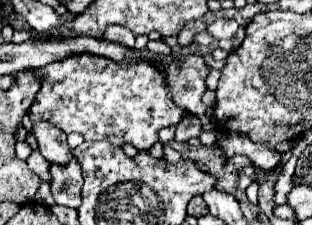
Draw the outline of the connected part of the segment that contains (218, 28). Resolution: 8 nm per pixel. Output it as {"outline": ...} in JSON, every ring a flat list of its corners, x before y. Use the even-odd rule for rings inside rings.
{"outline":[[217,19,207,27,207,33,213,35,217,41,221,39,231,39,237,33,239,25,235,19]]}

